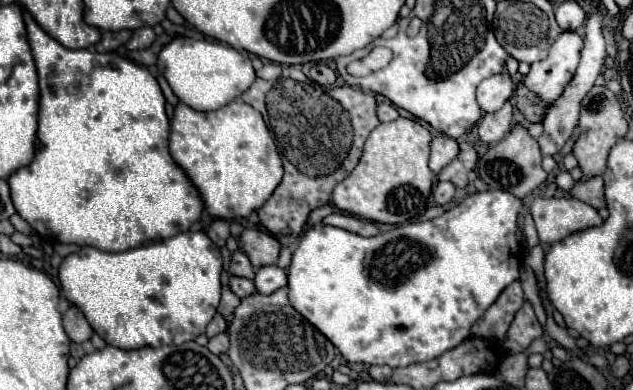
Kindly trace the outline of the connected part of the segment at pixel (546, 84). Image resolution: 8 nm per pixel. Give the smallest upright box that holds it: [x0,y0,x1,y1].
[525,32,583,104]

